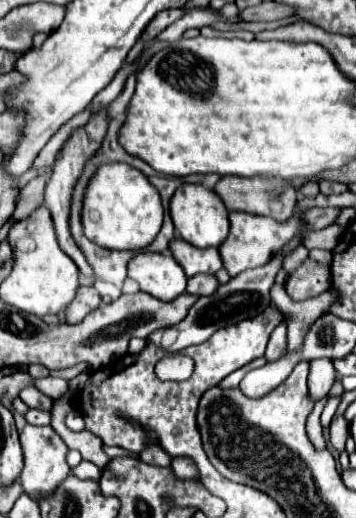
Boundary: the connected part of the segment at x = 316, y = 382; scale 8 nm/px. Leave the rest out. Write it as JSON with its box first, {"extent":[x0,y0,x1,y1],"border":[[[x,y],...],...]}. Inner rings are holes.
{"extent":[309,360,337,400],"border":[[[313,360],[309,372],[309,392],[315,400],[321,400],[329,394],[333,382],[337,378],[337,370],[331,360]]]}

